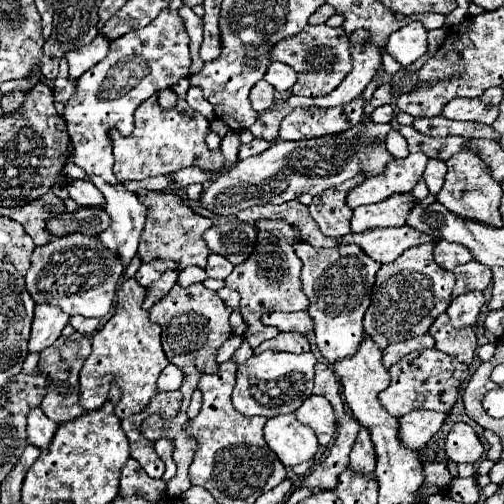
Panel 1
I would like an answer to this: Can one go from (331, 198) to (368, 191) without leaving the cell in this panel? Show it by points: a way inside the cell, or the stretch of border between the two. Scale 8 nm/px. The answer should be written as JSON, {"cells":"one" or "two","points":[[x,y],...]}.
{"cells":"two","points":[[353,210],[351,210],[351,207],[347,204],[347,194],[350,193],[352,189],[358,187],[358,185],[361,185],[367,178]]}

